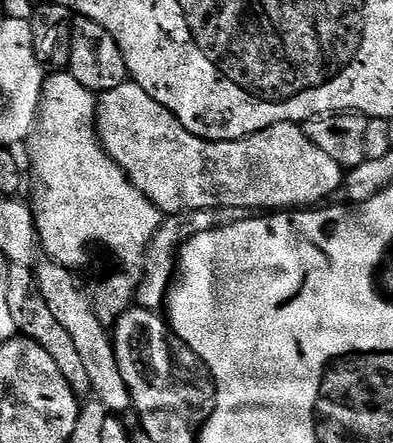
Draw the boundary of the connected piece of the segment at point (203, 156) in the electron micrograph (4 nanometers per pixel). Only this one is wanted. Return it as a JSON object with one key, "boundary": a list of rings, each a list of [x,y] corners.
{"boundary":[[[130,81],[117,85],[117,89],[104,91],[98,96],[97,106],[95,108],[95,133],[99,137],[99,142],[106,149],[107,156],[125,172],[127,180],[137,190],[145,193],[145,197],[149,197],[149,201],[153,201],[155,208],[158,211],[162,211],[164,216],[180,215],[182,211],[213,209],[214,207],[241,209],[245,213],[278,213],[284,209],[311,209],[316,205],[326,204],[330,200],[327,198],[334,191],[336,194],[342,188],[345,178],[344,168],[339,167],[337,161],[333,161],[333,157],[329,157],[324,151],[317,149],[317,145],[313,145],[313,141],[309,141],[309,137],[305,137],[300,124],[278,123],[269,129],[261,129],[244,139],[214,143],[208,139],[199,139],[193,133],[189,133],[189,129],[185,129],[185,125],[181,125],[181,121],[177,121],[177,117],[173,117],[173,113],[169,113],[169,109],[165,109],[165,105],[157,105],[157,101],[153,101],[153,97],[149,97],[149,93],[145,89],[141,89]]]}

